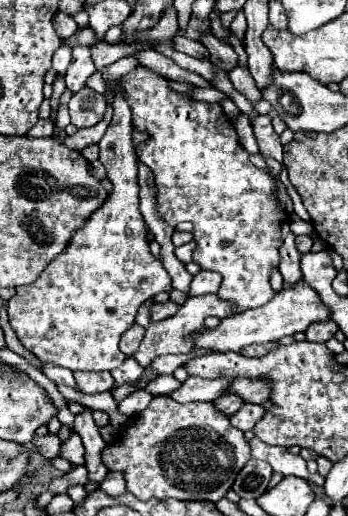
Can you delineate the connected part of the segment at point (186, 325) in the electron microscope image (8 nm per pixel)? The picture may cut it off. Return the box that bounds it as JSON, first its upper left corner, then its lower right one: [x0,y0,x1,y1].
[135,294,235,366]

